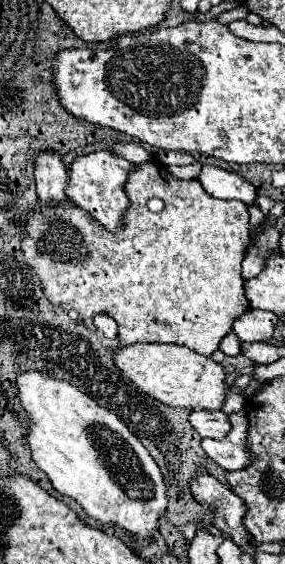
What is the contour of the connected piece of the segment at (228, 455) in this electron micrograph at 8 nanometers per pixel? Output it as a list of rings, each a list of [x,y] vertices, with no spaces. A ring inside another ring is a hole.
[[[243,411],[229,413],[229,421],[231,421],[231,431],[229,435],[225,435],[225,439],[221,441],[203,439],[201,441],[203,451],[227,471],[249,465],[249,453],[245,451],[245,435],[247,435],[249,425],[247,425],[245,413]]]

